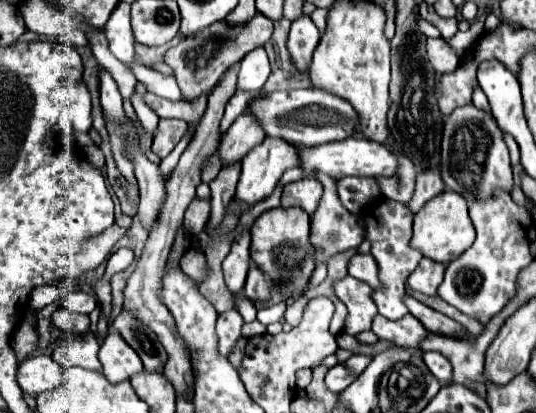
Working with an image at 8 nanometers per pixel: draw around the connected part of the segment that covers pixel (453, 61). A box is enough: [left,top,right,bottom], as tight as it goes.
[427,38,459,86]

